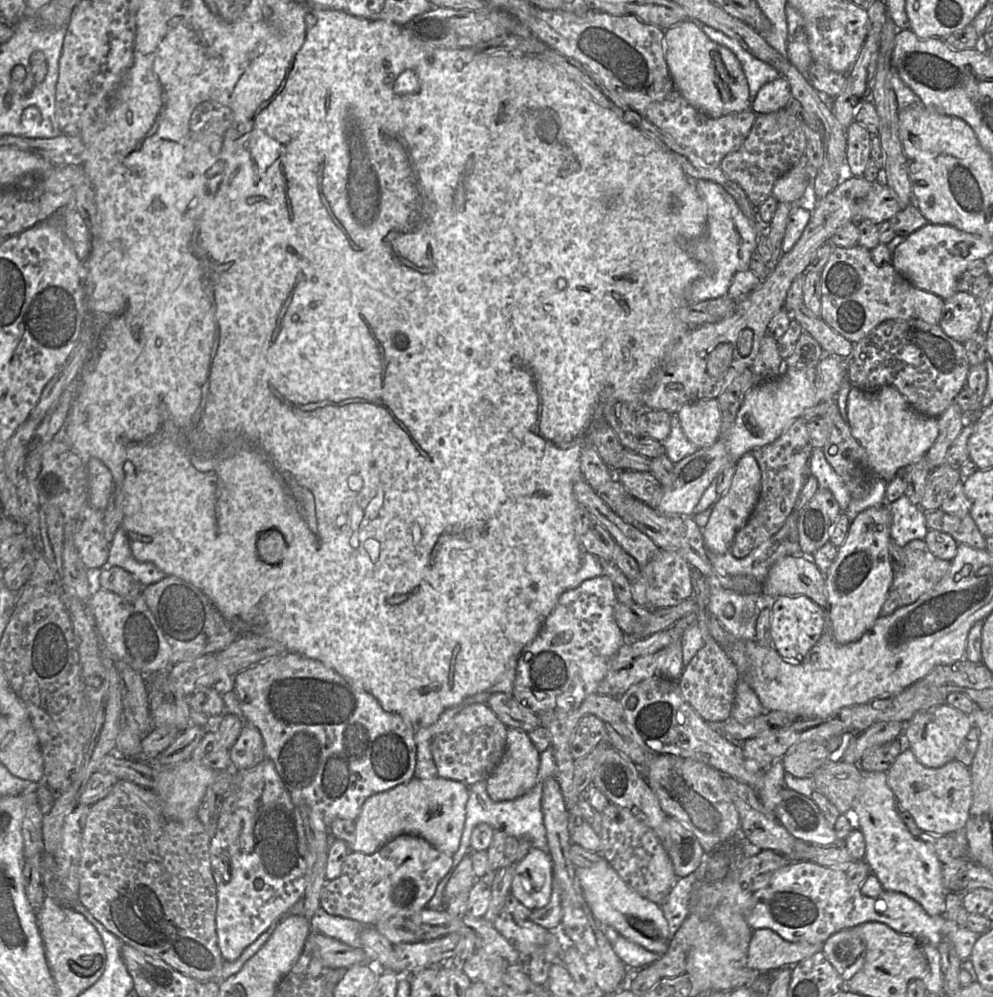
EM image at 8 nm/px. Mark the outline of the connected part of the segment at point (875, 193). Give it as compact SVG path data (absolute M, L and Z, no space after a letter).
M876 182L869 194L858 201L856 218L868 220L876 225L889 220L902 206L895 192L884 182Z

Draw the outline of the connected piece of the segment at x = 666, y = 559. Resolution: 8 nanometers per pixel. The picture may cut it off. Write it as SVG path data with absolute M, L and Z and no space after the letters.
M659 549L641 569L641 575L645 578L646 597L652 608L675 606L692 596L691 566L675 551Z

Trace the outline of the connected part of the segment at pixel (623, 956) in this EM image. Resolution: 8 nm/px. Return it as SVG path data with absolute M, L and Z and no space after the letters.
M604 927L604 932L615 953L628 968L628 980L637 970L651 965L662 956L628 940L614 928Z

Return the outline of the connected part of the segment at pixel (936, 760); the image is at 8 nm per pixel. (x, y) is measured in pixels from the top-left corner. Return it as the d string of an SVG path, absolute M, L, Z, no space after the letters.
M943 703L927 711L916 713L904 724L903 733L908 739L908 748L917 760L925 767L940 768L955 760L955 755L973 726L973 721L971 716Z

